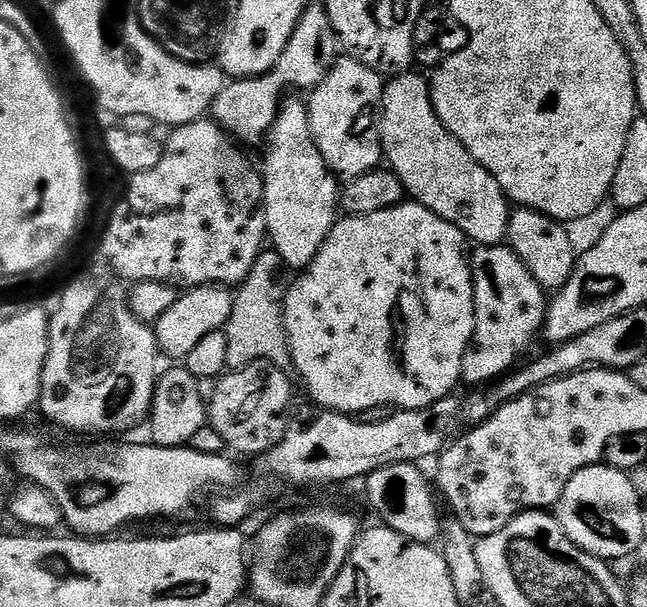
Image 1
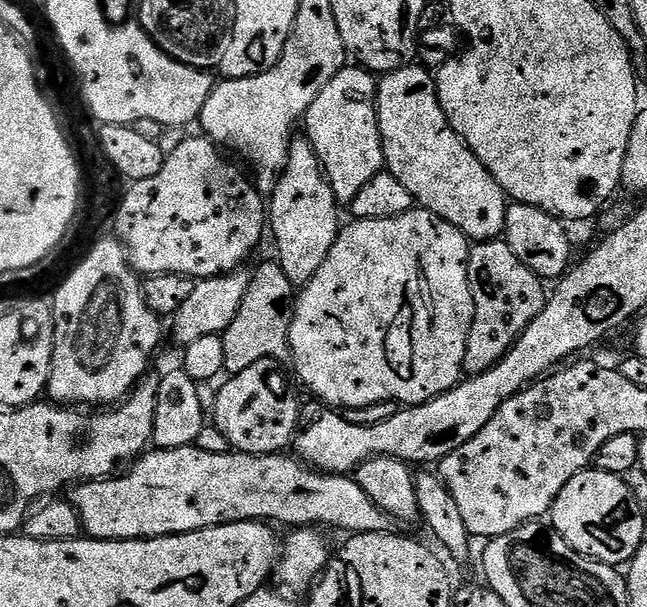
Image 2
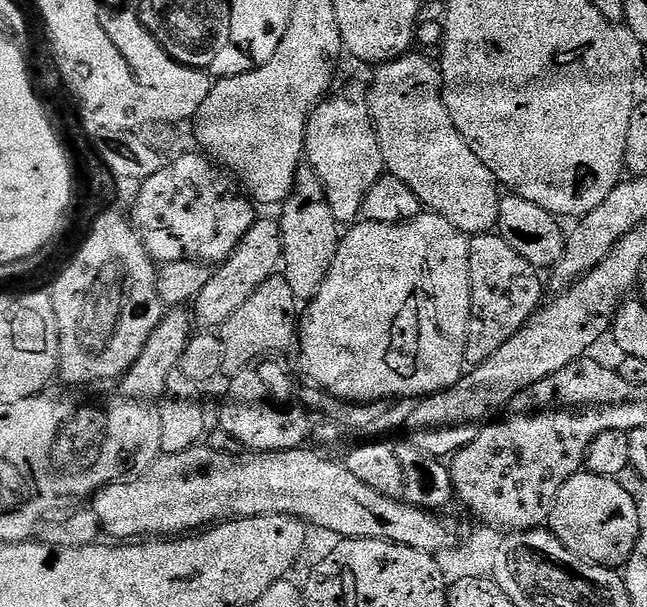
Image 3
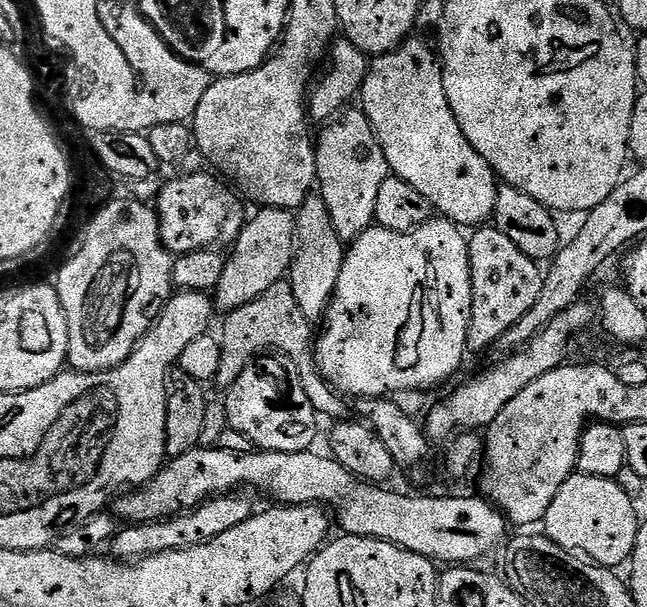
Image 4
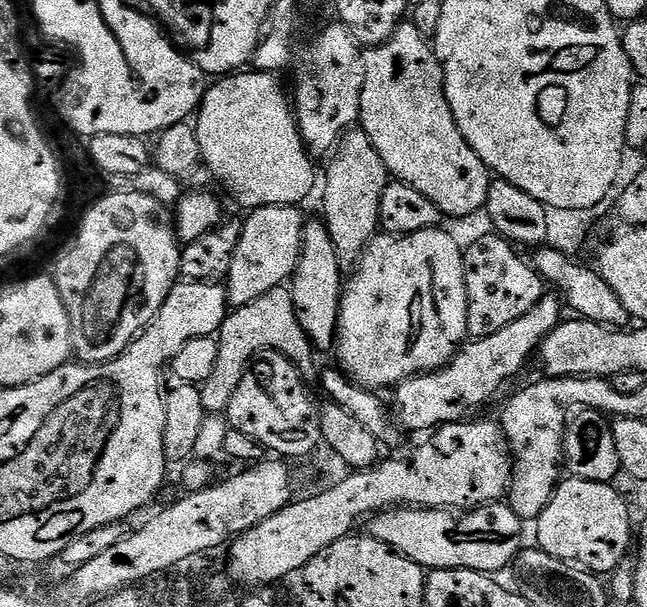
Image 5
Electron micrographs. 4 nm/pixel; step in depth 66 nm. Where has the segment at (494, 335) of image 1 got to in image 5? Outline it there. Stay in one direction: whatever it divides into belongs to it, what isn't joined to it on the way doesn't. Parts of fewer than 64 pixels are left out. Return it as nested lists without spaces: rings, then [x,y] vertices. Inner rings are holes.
[[[499,234],[492,236],[480,236],[472,245],[463,249],[464,253],[464,281],[466,282],[466,294],[468,295],[468,336],[479,338],[494,334],[509,320],[522,318],[526,310],[534,310],[538,301],[546,295],[546,285],[527,259],[524,260],[515,252],[509,241]]]

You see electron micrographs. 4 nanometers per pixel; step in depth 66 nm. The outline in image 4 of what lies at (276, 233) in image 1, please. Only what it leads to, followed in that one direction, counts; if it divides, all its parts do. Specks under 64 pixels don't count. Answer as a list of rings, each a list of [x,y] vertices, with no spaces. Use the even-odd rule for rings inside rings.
[[[312,194],[295,213],[296,251],[292,257],[290,279],[294,298],[306,314],[306,318],[316,322],[328,311],[334,290],[338,286],[338,274],[342,274],[342,262],[346,251],[345,241],[340,239],[330,222],[330,210],[319,194]]]

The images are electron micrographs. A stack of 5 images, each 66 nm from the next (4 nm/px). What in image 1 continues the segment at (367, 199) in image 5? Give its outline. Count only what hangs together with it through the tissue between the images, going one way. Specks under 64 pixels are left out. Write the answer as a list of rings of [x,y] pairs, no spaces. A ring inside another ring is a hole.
[[[337,59],[332,69],[307,97],[310,130],[329,172],[345,181],[375,172],[384,160],[380,144],[380,110],[385,77],[360,60]]]

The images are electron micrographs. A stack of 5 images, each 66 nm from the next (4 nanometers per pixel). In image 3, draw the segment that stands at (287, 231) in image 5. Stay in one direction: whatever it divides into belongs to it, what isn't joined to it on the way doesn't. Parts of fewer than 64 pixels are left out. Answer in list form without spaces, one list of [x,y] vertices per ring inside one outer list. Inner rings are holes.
[[[257,219],[246,238],[242,238],[242,242],[234,250],[234,254],[230,254],[230,258],[213,271],[210,282],[206,282],[202,294],[198,294],[194,302],[195,319],[199,323],[201,320],[205,329],[219,329],[226,322],[226,318],[234,314],[234,310],[239,310],[246,303],[250,294],[254,294],[270,277],[277,275],[283,258],[284,242],[279,223],[275,219]]]

